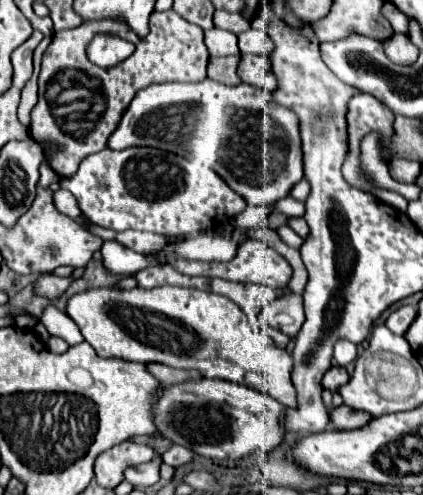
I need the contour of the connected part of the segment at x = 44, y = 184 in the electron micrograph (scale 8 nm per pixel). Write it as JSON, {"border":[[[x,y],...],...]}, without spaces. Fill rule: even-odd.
{"border":[[[45,160],[45,162],[41,164],[41,182],[39,182],[39,186],[41,186],[41,188],[49,188],[49,184],[53,184],[53,182],[59,182],[59,178],[57,178],[57,174],[49,168],[49,162]]]}

